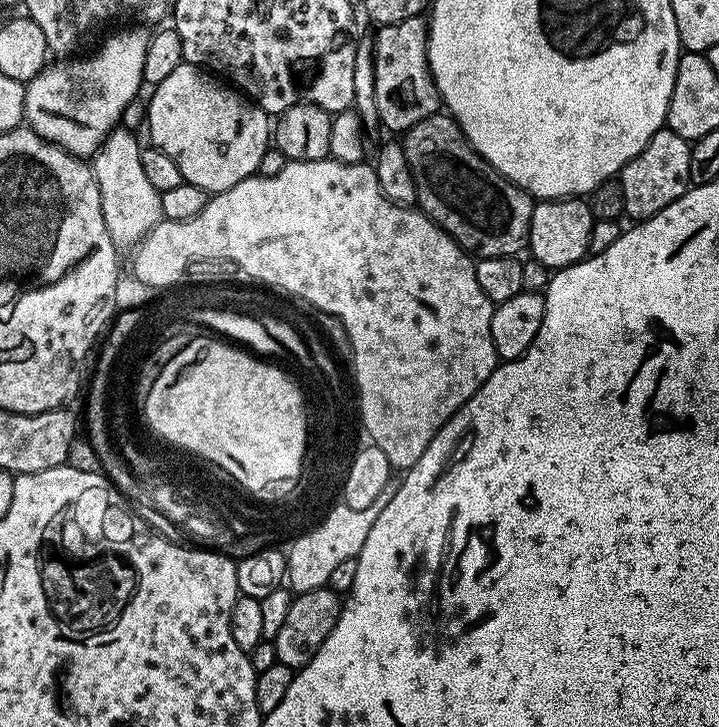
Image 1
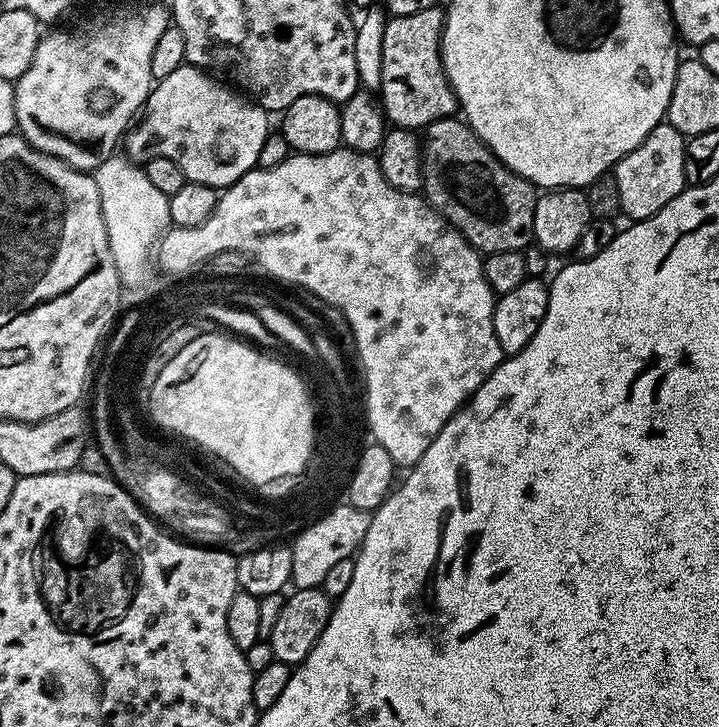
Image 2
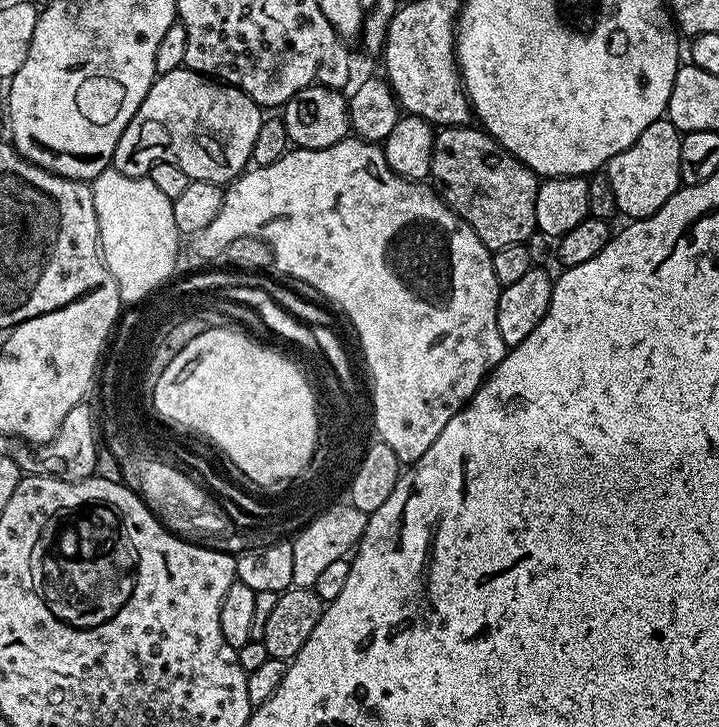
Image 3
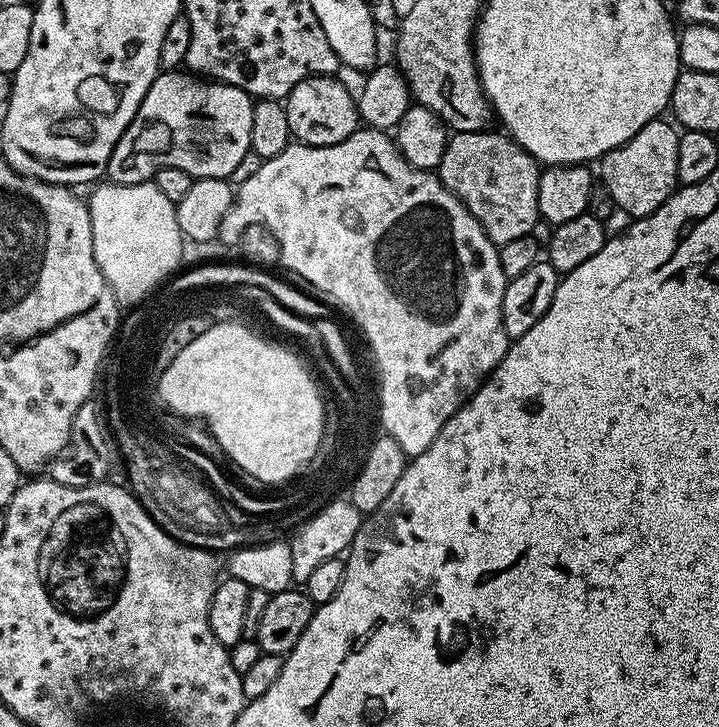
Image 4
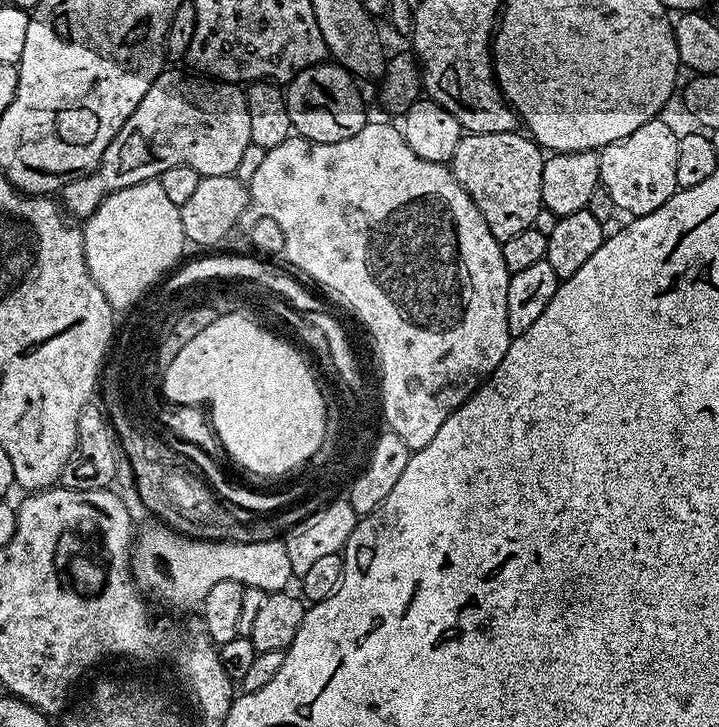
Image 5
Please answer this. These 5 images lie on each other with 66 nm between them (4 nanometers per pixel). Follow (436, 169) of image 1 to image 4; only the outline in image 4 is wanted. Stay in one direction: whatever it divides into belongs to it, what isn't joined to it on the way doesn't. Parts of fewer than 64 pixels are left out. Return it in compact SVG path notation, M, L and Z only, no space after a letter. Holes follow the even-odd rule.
M485 130L482 132L452 132L442 154L438 169L440 180L455 194L478 218L482 230L499 246L514 242L514 238L532 235L532 228L540 219L538 210L538 182L542 171L541 165L522 146L518 146L511 136L503 131Z

